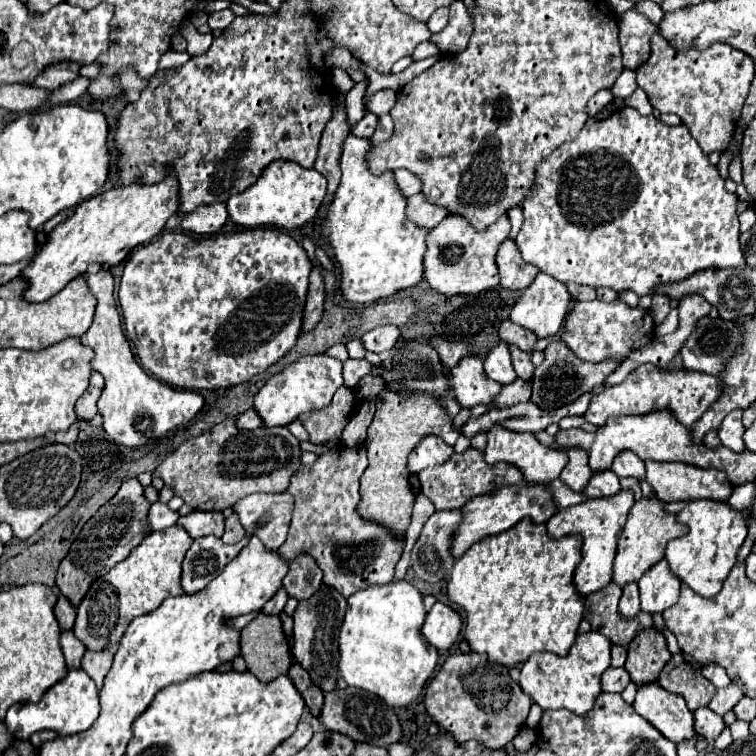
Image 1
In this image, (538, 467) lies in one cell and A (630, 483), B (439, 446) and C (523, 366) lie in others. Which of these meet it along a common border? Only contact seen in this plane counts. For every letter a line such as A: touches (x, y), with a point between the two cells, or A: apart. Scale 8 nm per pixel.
A: apart
B: apart
C: apart

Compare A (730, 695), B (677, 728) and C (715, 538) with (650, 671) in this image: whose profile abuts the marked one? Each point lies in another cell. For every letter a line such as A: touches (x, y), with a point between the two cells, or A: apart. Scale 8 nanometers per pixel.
A: apart
B: touches (647, 683)
C: apart

